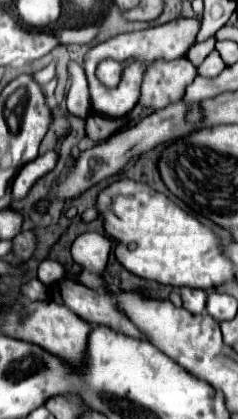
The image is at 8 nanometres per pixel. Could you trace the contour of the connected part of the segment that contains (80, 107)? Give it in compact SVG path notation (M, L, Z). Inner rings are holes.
M72 61L68 63L68 73L71 85L66 95L67 110L82 119L85 119L91 109L89 87L83 67Z

